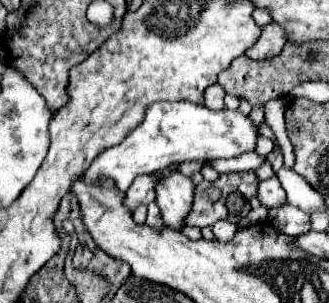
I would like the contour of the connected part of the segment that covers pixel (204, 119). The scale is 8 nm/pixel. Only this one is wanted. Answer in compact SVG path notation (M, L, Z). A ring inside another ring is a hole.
M159 101L147 107L145 119L119 145L105 149L91 163L91 167L85 171L85 183L95 183L99 177L111 177L117 183L119 191L127 191L133 179L143 173L161 171L185 161L229 159L255 151L259 137L259 125L249 115L243 115L239 109L211 111L205 105L195 105L187 101Z

